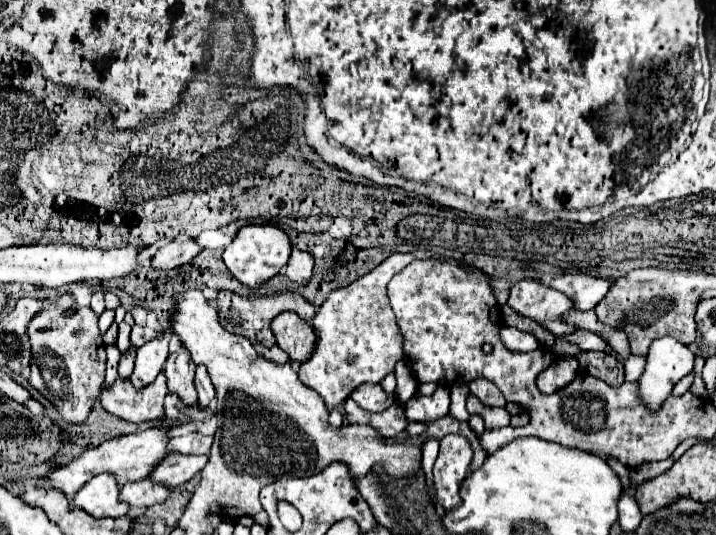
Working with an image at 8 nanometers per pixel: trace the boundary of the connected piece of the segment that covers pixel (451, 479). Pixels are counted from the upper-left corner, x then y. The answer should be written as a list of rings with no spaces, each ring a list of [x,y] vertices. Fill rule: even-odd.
[[[448,434],[440,440],[440,454],[434,464],[436,500],[442,508],[450,510],[460,504],[458,488],[468,474],[472,448],[468,440],[458,434]]]

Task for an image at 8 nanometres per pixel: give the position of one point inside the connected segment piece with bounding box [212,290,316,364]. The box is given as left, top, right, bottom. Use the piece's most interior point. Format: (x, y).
(250, 317)

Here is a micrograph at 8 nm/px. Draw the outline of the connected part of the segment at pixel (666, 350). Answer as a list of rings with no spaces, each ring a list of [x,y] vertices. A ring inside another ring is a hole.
[[[658,338],[654,344],[650,344],[648,354],[646,354],[646,368],[642,376],[638,378],[638,400],[640,404],[654,414],[670,396],[672,388],[676,386],[678,380],[682,380],[686,374],[690,374],[694,368],[694,354],[688,350],[688,346],[678,344],[674,338]]]

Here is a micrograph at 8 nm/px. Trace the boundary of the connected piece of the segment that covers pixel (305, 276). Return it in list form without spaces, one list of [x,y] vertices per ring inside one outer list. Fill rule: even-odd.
[[[294,248],[286,266],[286,276],[298,286],[306,286],[312,278],[312,268],[314,268],[314,258],[308,252]]]

